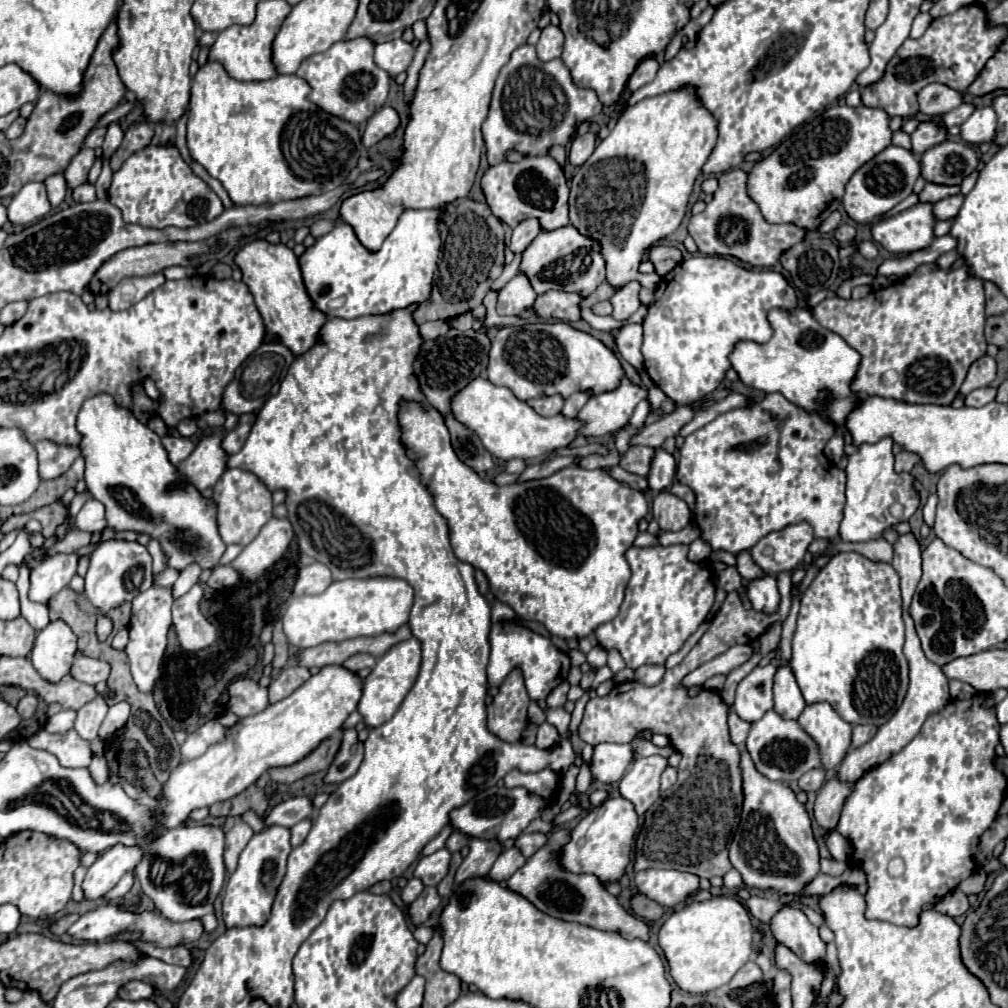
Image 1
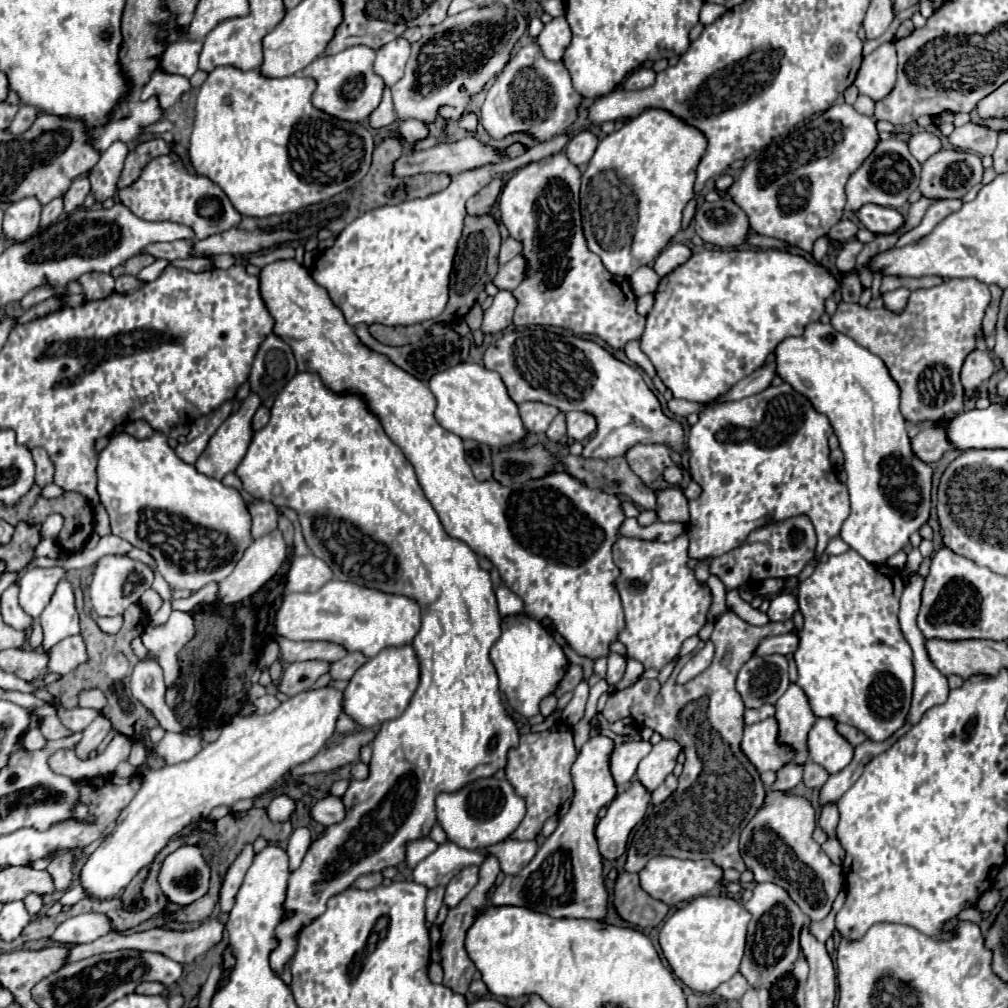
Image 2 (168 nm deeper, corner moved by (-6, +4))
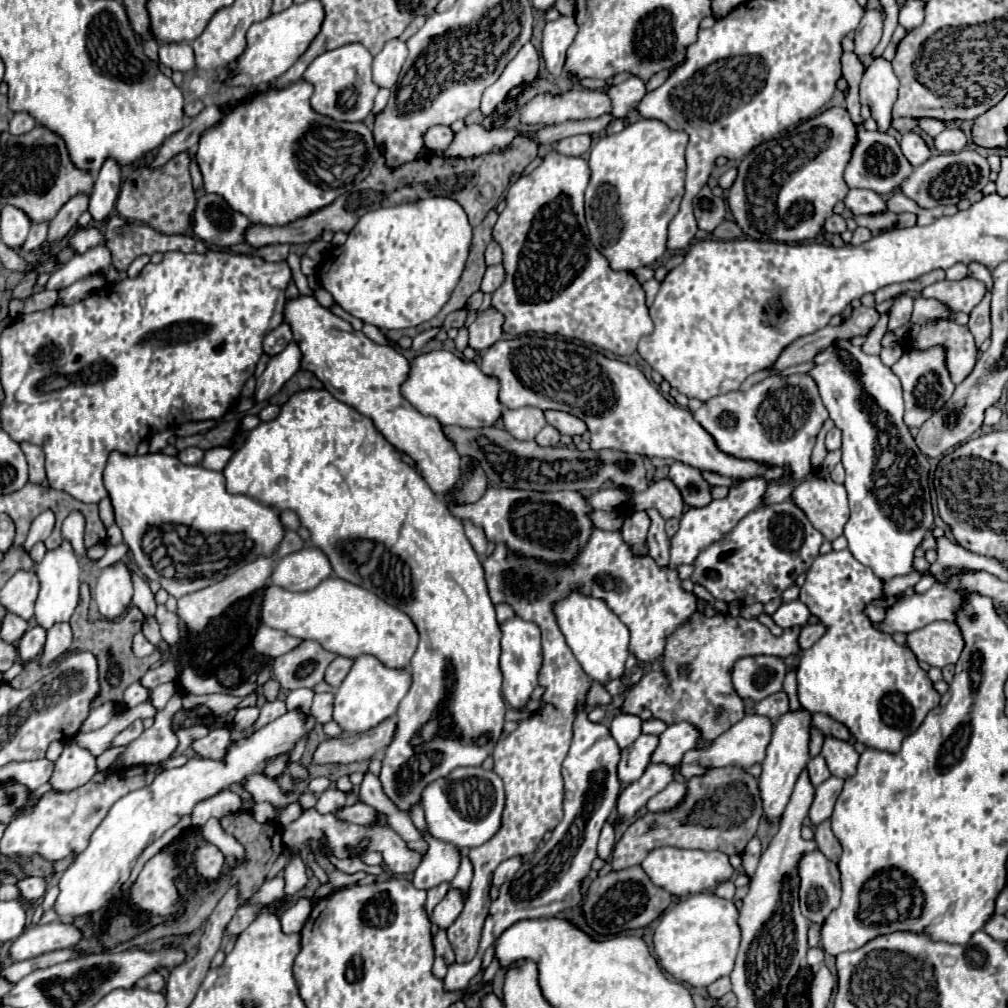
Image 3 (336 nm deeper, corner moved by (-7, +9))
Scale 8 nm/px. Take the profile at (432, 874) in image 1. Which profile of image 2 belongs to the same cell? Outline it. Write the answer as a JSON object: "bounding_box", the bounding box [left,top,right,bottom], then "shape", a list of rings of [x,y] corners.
{"bounding_box":[414,843,485,889],"shape":[[[454,843],[438,845],[438,849],[422,859],[414,867],[414,881],[420,885],[426,885],[428,889],[446,885],[456,873],[460,873],[464,867],[480,865],[485,860],[485,855],[478,851],[460,849]]]}

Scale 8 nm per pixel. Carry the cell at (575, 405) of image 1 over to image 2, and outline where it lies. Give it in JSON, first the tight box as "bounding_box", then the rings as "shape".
{"bounding_box":[546,413,566,441],"shape":[[[558,413],[556,417],[554,417],[554,421],[550,423],[550,427],[548,427],[548,431],[546,431],[546,437],[550,439],[550,441],[558,441],[560,437],[564,437],[566,435],[566,413]]]}

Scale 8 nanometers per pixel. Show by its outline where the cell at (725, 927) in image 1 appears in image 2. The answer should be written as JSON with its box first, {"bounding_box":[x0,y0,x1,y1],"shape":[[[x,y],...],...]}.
{"bounding_box":[660,895,750,993],"shape":[[[702,895],[668,917],[660,929],[660,947],[684,985],[698,993],[710,993],[738,973],[746,949],[748,921],[750,915],[740,901],[724,895]]]}

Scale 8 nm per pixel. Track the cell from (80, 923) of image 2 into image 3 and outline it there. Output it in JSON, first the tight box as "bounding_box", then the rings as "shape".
{"bounding_box":[7,922,81,962],"shape":[[[59,922],[31,926],[27,932],[23,932],[17,940],[11,942],[7,956],[13,962],[21,962],[41,956],[45,952],[73,948],[79,940],[81,940],[81,930],[77,926],[65,926]]]}

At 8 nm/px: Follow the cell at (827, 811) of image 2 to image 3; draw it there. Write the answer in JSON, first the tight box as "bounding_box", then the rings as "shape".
{"bounding_box":[815,820,841,862],"shape":[[[829,820],[821,822],[821,826],[815,828],[815,842],[817,842],[817,850],[823,852],[831,862],[839,862],[841,844],[839,844],[837,838],[833,836],[831,822],[829,822]]]}

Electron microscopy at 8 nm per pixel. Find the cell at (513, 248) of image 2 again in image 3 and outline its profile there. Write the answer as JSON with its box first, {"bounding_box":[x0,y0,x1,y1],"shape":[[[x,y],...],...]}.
{"bounding_box":[485,242,503,266],"shape":[[[491,242],[491,244],[487,246],[487,250],[485,250],[485,264],[487,264],[487,266],[491,266],[491,264],[499,264],[501,258],[503,258],[501,248],[497,246],[497,242]]]}

